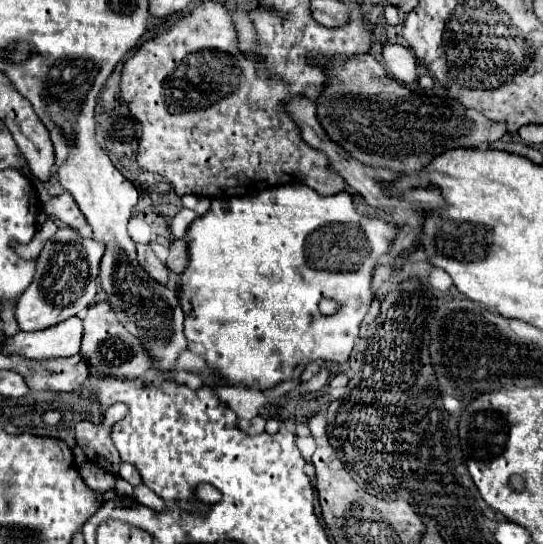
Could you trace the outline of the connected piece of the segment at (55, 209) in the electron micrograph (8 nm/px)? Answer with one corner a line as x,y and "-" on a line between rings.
40,189
40,201
42,201
42,209
46,211
46,215
58,217
62,223
66,223
72,229
80,229
86,223
74,197
70,197
70,193
66,191
60,197
50,197
46,189

